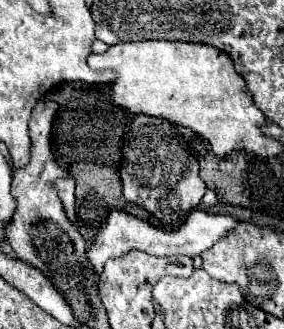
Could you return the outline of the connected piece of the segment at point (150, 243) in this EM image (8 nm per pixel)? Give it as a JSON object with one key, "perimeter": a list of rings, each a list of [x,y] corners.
{"perimeter":[[[112,210],[108,216],[108,224],[100,226],[94,240],[88,242],[86,248],[86,260],[90,264],[90,270],[96,278],[100,278],[106,260],[110,258],[122,258],[130,250],[142,250],[154,256],[170,256],[170,254],[184,254],[184,256],[196,256],[208,250],[212,244],[216,244],[232,226],[236,226],[236,220],[232,216],[220,216],[220,214],[208,214],[204,210],[192,210],[186,218],[186,222],[178,230],[162,230],[154,224],[136,218],[124,210]]]}

